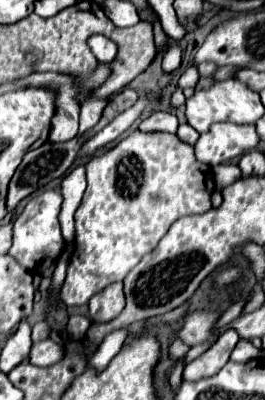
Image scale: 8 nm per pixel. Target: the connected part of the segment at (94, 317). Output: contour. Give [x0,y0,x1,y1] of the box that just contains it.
[88,282,124,324]

